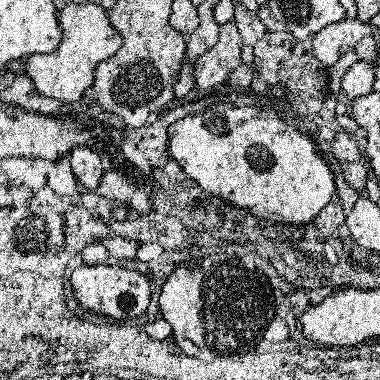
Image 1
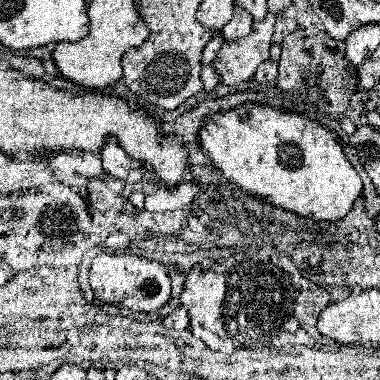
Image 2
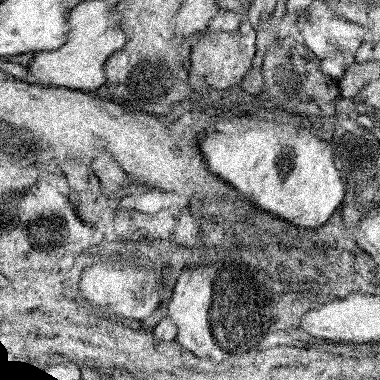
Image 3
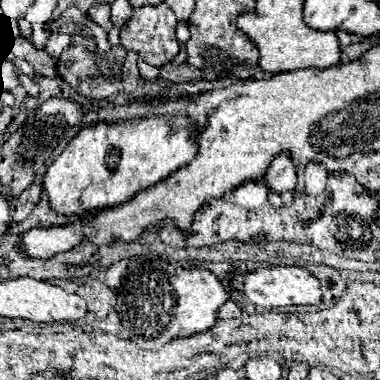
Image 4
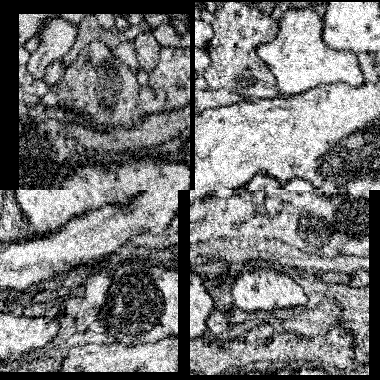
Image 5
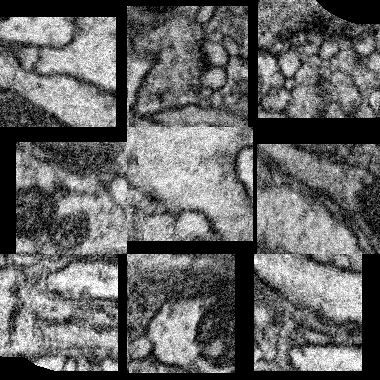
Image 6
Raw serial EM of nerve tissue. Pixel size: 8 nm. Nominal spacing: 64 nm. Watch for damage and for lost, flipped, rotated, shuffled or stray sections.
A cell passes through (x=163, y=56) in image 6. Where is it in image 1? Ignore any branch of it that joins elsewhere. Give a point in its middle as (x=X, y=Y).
(x=139, y=78)

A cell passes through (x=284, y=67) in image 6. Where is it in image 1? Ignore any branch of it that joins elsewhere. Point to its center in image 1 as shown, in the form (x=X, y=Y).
(x=224, y=11)

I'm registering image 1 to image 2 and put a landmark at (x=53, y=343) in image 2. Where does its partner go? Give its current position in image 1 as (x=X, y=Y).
(x=32, y=359)

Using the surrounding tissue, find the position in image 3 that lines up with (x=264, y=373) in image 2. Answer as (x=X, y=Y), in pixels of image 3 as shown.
(x=251, y=377)

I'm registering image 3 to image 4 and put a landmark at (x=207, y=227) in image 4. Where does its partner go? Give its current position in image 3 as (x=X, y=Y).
(x=183, y=228)

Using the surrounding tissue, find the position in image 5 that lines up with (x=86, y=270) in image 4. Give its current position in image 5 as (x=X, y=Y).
(x=65, y=287)

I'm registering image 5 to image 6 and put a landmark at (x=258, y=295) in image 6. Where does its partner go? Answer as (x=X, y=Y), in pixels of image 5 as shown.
(x=105, y=273)

